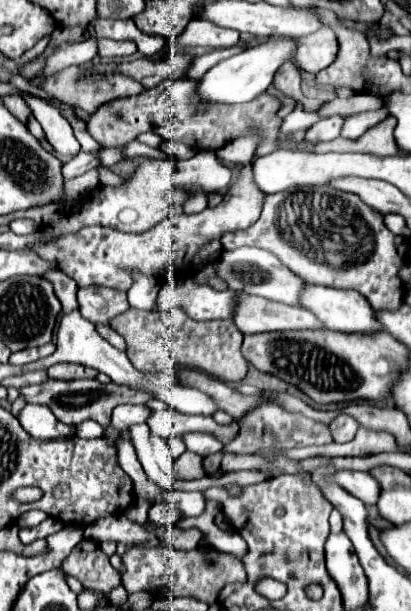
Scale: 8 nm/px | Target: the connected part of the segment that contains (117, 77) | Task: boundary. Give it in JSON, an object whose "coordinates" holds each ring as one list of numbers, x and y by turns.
{"coordinates":[[86,66,80,68,68,68,66,76,62,78,50,78,44,86,46,92,50,92,52,96,56,96,58,100,74,106,74,108,82,108,84,112,94,112,94,108,102,106,104,100,114,100,118,96,136,96,140,92,144,92,142,84,138,84,138,80,120,74,120,72,110,72,110,74,100,74,96,70,88,70]]}

